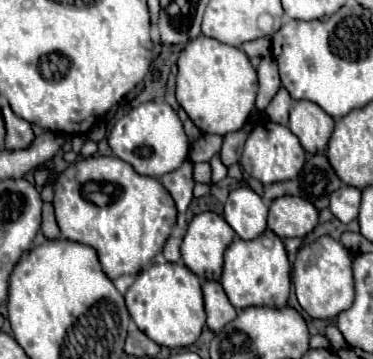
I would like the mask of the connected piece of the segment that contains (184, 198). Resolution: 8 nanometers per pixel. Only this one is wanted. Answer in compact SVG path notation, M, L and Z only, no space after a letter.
M185 161L183 167L161 177L161 183L171 193L179 213L185 213L191 199L193 199L193 185L195 183L193 183L193 177L191 177L191 169L193 169L193 163Z

